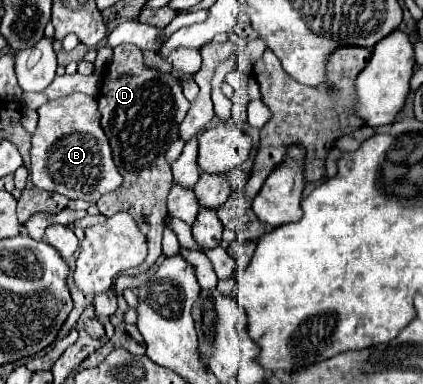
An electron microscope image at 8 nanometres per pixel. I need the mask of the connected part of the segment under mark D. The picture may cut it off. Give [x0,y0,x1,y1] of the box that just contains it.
[95,45,189,275]

